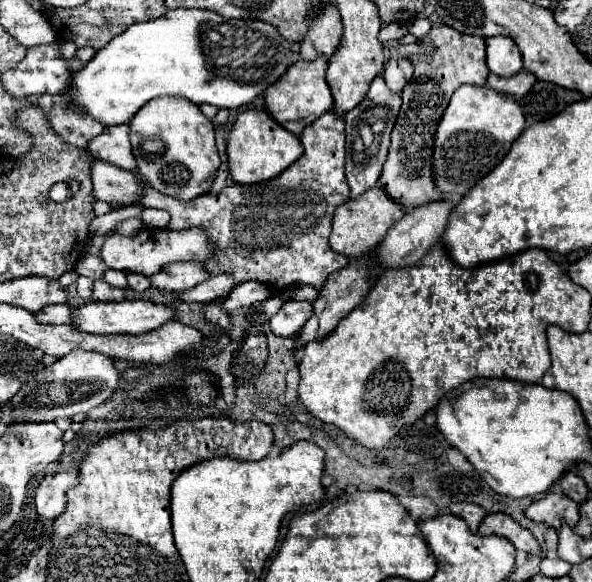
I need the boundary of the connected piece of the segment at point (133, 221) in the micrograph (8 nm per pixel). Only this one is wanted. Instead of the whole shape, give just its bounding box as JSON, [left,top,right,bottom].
[117,218,145,236]

